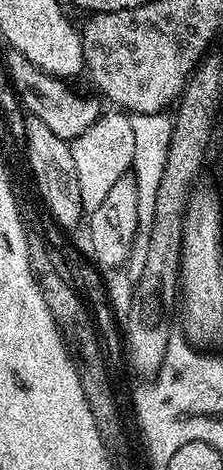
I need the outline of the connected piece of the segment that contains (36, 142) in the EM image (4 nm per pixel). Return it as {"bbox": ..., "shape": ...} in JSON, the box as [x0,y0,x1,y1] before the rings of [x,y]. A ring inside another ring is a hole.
{"bbox":[25,115,86,231],"shape":[[[29,115],[25,119],[27,146],[27,162],[31,170],[32,180],[36,184],[36,192],[40,200],[49,210],[53,220],[65,231],[70,231],[77,224],[82,224],[86,212],[79,195],[79,175],[75,175],[75,159],[71,159],[71,144],[59,139],[43,119]]]}

